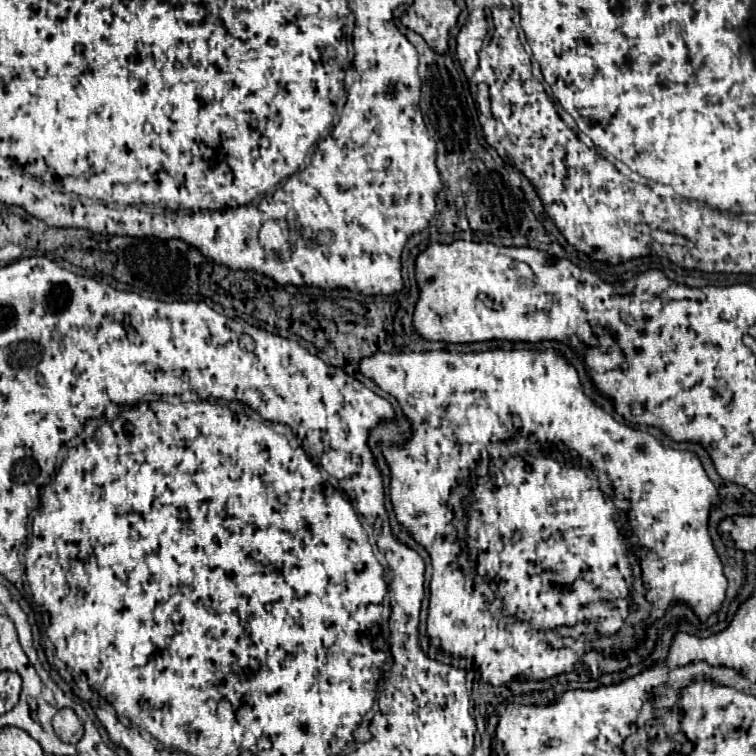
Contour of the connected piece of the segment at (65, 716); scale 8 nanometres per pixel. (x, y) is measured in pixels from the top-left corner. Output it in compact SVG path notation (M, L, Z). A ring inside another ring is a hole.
M60 709L56 715L54 715L54 731L56 735L64 741L64 743L72 743L76 745L82 735L84 735L84 727L78 719L78 715L72 711L72 709Z

